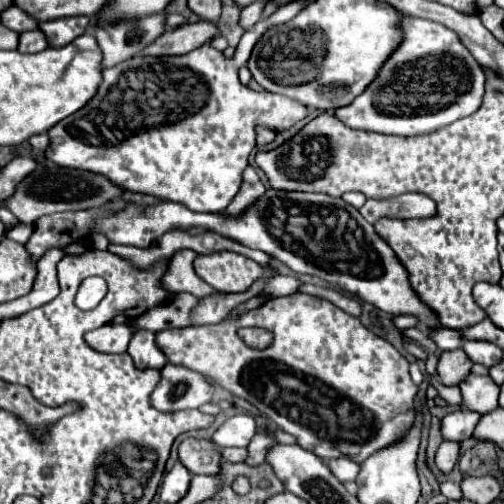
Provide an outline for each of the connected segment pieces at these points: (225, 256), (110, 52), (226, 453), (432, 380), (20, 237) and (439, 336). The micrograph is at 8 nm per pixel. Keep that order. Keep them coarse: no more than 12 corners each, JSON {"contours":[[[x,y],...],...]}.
{"contours":[[[236,252],[200,254],[196,272],[214,290],[244,292],[264,272]],[[164,14],[92,30],[110,68],[164,32]],[[224,448],[222,458],[228,462],[244,462],[246,448]],[[437,375],[428,378],[448,404],[462,405],[458,386],[446,387]],[[18,224],[6,238],[24,244],[32,234],[30,224]],[[438,328],[432,338],[440,350],[462,346],[460,330]]]}

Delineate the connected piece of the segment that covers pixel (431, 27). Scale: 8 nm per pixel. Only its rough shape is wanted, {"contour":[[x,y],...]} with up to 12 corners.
{"contour":[[442,24],[398,48],[336,116],[416,136],[476,112],[486,78]]}

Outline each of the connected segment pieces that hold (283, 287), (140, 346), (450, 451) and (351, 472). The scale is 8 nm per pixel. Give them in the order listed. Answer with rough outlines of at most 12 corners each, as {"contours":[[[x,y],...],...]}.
{"contours":[[[274,276],[264,294],[288,296],[300,282],[292,276]],[[134,330],[128,354],[140,368],[168,362],[154,334]],[[442,442],[434,462],[442,474],[452,472],[460,444]],[[346,456],[326,462],[340,480],[354,480],[358,464]]]}

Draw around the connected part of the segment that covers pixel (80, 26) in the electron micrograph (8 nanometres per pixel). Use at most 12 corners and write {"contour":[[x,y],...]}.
{"contour":[[90,18],[40,22],[50,48],[62,48],[88,30]]}

